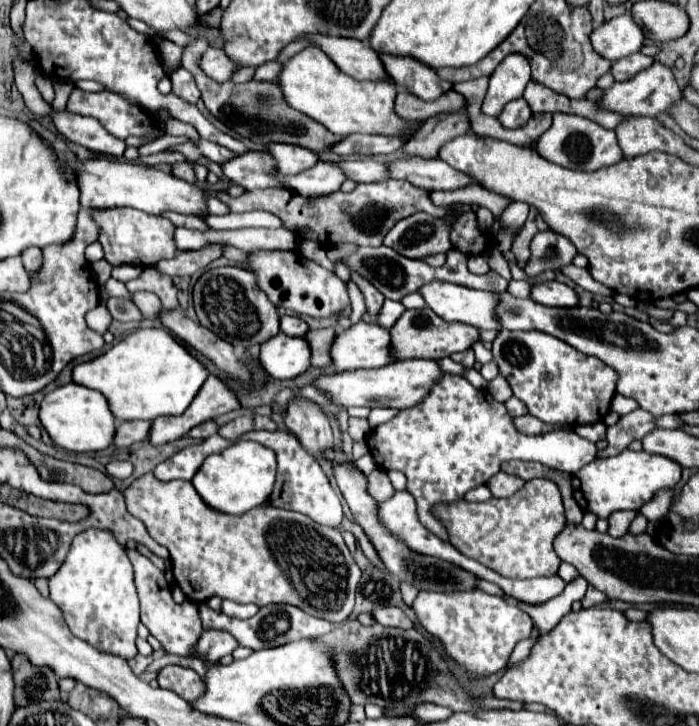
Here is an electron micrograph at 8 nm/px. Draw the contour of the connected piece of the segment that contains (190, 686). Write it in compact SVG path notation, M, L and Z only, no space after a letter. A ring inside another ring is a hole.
M182 666L162 668L160 674L158 674L158 684L166 690L172 690L172 692L180 694L184 700L198 698L200 690L204 690L202 678L194 670L182 668Z

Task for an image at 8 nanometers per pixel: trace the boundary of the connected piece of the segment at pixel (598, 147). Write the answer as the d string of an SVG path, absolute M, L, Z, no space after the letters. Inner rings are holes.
M554 114L554 122L540 136L536 144L536 152L548 162L554 162L572 170L598 170L604 166L618 164L624 158L616 142L616 134L612 130L604 130L596 122L586 120L582 116L574 116L574 114Z

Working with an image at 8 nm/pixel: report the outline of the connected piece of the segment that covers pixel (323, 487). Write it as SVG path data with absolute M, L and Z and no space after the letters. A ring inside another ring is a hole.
M282 430L276 432L252 432L252 434L244 434L244 440L256 440L268 448L272 448L276 452L278 458L278 474L276 474L276 484L274 490L268 498L268 504L272 506L280 506L284 510L294 510L300 514L306 514L308 518L312 518L314 522L320 522L324 526L332 526L338 528L340 520L344 516L342 512L342 504L338 494L334 492L334 488L330 486L324 470L320 468L320 464L304 450L300 450L300 444L296 442L296 438L288 438L288 434L284 434Z

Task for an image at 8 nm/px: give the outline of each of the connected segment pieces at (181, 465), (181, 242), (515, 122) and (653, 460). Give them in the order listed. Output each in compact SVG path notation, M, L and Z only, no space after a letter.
M212 434L206 440L192 444L192 446L186 446L184 450L174 454L170 460L158 464L156 470L154 470L154 476L160 482L170 482L170 480L176 480L176 478L190 480L198 472L198 468L206 460L206 456L228 448L230 444L234 444L234 442L228 442L228 440L220 438L218 434Z
M178 228L176 230L176 246L178 250L200 250L208 244L220 242L220 232L216 230L188 230L188 228Z
M520 98L520 100L508 102L508 104L504 106L504 110L500 112L498 120L500 120L500 124L502 124L504 128L522 128L522 126L526 126L526 122L530 120L530 116L532 116L532 112L530 112L526 100Z
M624 450L618 456L594 460L572 474L572 490L578 506L598 518L608 518L618 510L640 510L660 490L672 490L682 476L682 466L666 456Z

